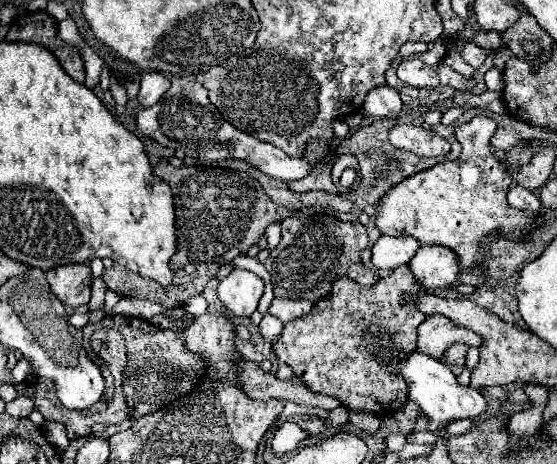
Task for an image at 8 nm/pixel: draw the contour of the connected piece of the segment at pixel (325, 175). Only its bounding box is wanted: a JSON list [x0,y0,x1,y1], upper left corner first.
[290,164,338,192]

